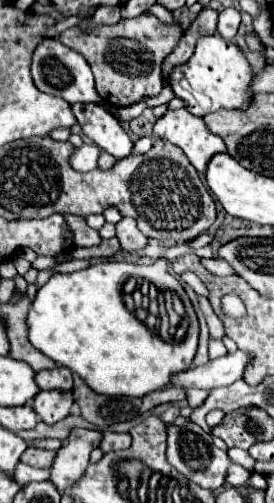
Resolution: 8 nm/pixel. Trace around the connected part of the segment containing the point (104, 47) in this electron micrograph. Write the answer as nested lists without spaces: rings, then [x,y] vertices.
[[[138,16],[132,20],[122,20],[116,26],[100,26],[94,28],[90,34],[84,34],[80,28],[68,28],[60,34],[60,42],[68,48],[84,54],[86,62],[90,64],[96,80],[96,92],[104,102],[110,106],[122,108],[132,106],[134,102],[156,96],[162,90],[162,62],[170,50],[182,38],[180,22],[164,24],[156,16]]]

